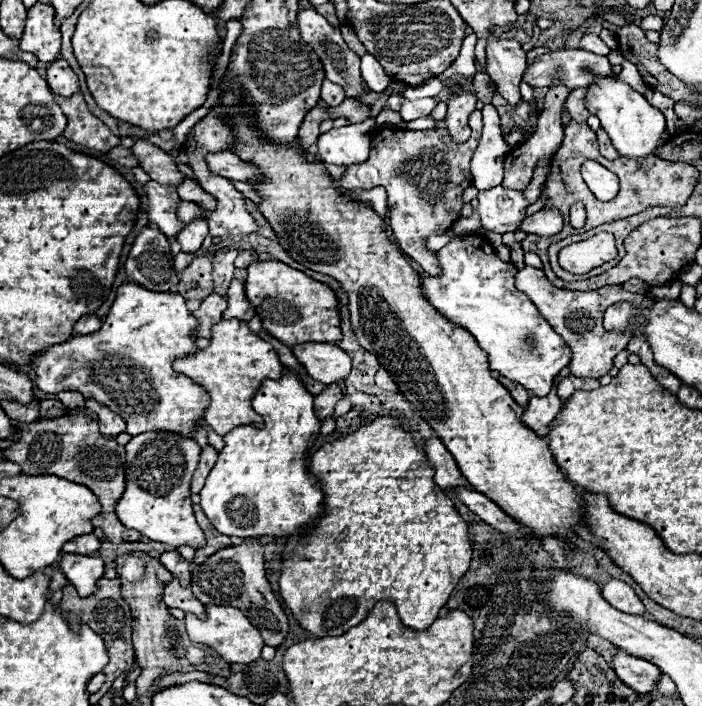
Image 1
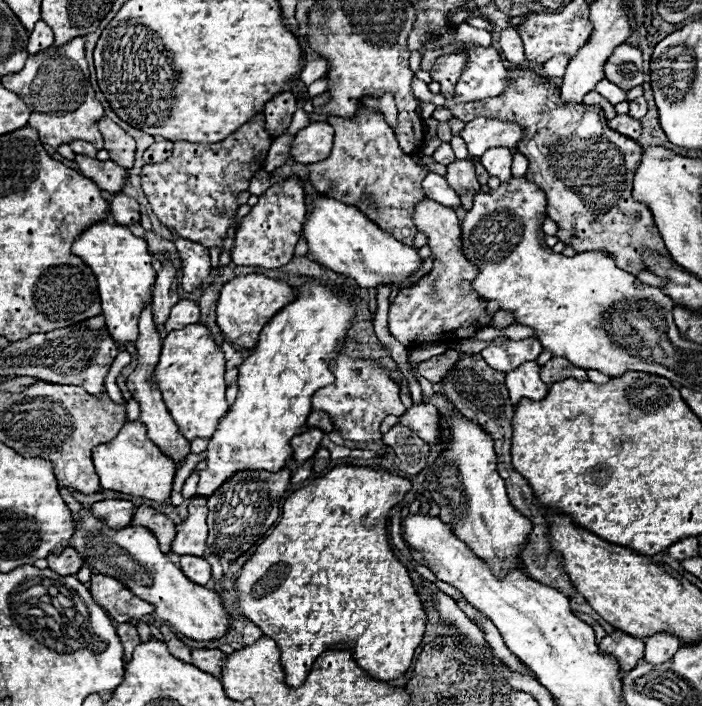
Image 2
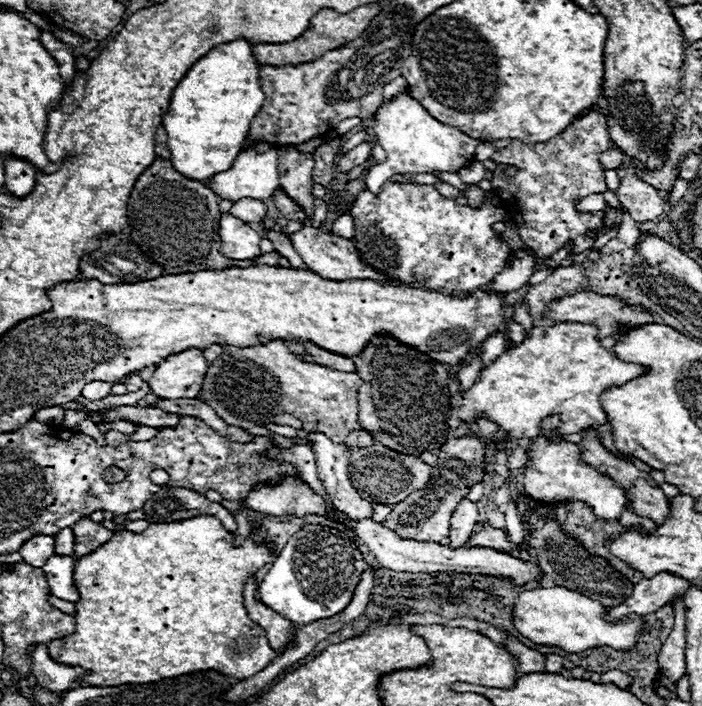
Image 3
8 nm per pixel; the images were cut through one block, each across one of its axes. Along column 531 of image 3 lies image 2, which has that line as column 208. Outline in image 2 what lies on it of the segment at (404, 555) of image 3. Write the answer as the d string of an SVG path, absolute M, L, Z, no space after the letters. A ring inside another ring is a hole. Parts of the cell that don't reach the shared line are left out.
M182 556L182 558L180 558L180 570L182 570L192 582L196 582L196 584L200 584L200 586L204 586L204 584L210 580L210 576L212 576L208 560L204 560L204 558L200 558L200 556Z

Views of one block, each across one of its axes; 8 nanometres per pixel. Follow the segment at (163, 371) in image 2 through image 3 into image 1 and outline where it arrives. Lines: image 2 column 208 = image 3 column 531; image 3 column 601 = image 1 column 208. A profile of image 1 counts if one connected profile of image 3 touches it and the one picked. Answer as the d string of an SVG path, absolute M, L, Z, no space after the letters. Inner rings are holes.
M236 318L220 320L212 326L212 340L210 346L204 350L198 350L186 358L174 360L172 368L178 374L184 374L192 378L198 386L202 386L210 394L210 404L206 406L204 420L206 424L220 436L228 434L236 426L256 426L260 428L262 418L254 414L250 400L252 392L266 380L278 380L282 376L282 364L278 360L276 350L264 342L260 336L252 334L246 322L240 322Z

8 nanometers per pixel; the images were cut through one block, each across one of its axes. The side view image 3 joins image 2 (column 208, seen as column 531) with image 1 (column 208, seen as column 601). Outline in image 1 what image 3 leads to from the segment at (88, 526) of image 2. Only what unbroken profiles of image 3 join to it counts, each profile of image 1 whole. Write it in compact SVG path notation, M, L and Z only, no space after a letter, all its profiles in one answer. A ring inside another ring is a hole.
M206 604L206 614L208 618L200 622L196 616L186 616L186 630L192 642L206 644L214 648L228 664L250 664L260 658L260 650L264 646L260 632L250 624L250 620L236 608L232 606L216 606L216 604Z

